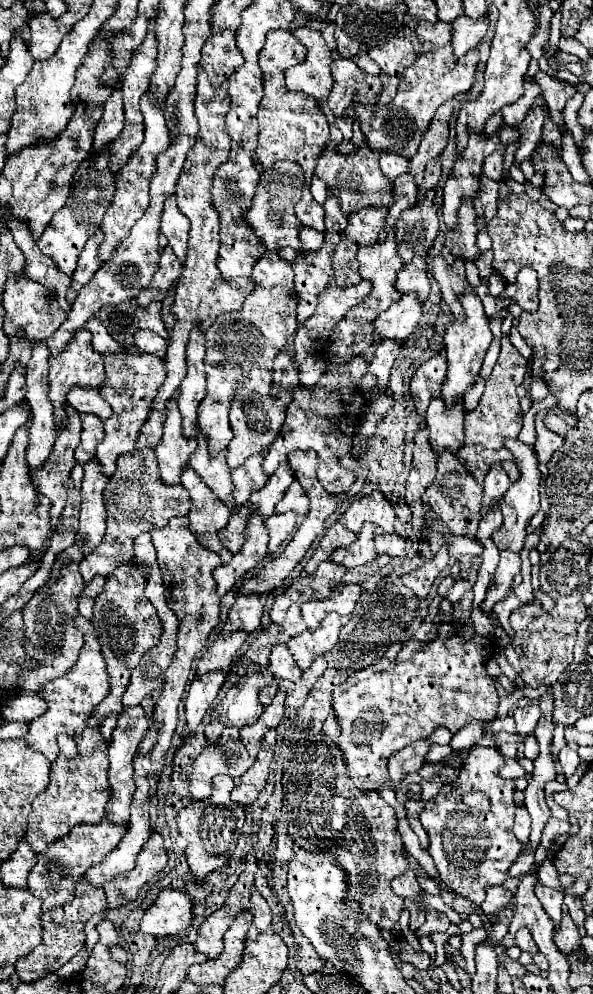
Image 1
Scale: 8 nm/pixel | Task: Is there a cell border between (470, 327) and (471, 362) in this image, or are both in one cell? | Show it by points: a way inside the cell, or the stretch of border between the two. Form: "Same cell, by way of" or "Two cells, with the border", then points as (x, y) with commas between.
Same cell, by way of (467, 346)

